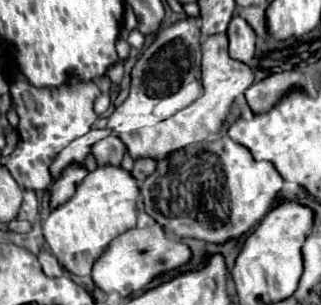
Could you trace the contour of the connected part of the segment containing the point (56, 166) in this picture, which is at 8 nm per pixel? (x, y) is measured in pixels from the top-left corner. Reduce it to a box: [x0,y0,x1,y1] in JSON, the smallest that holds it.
[50,128,112,178]

